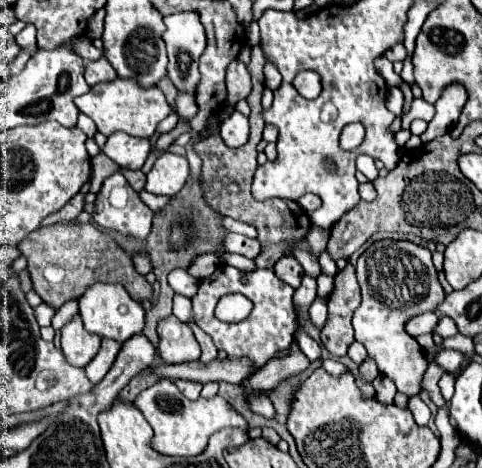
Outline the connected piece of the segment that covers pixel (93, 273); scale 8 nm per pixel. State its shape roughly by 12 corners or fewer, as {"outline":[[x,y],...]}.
{"outline":[[92,223],[38,227],[18,243],[54,309],[98,281],[136,301],[152,285]]}

